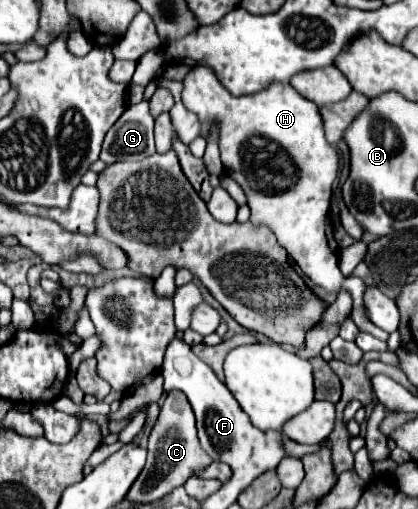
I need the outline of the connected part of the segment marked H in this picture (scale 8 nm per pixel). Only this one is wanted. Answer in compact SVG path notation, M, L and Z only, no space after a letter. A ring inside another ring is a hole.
M196 66L192 68L186 78L182 80L184 90L182 90L182 104L194 112L200 118L200 136L208 138L212 124L218 124L218 148L220 148L220 160L224 164L226 174L236 180L242 190L248 196L248 206L252 210L252 224L254 226L268 226L282 248L290 254L290 258L300 266L304 276L326 290L348 290L354 298L352 304L352 320L362 332L372 334L374 338L388 340L388 332L376 328L368 316L364 314L364 286L366 282L356 276L342 276L338 268L338 246L332 236L332 230L328 228L328 212L330 212L330 196L332 196L332 184L338 174L338 154L336 150L326 142L324 138L324 128L322 128L322 118L318 112L318 106L312 104L310 100L302 98L290 84L282 82L272 82L272 86L266 86L264 90L258 92L258 100L254 96L232 96L216 78L216 74L210 68ZM286 190L292 190L292 196L282 196Z

